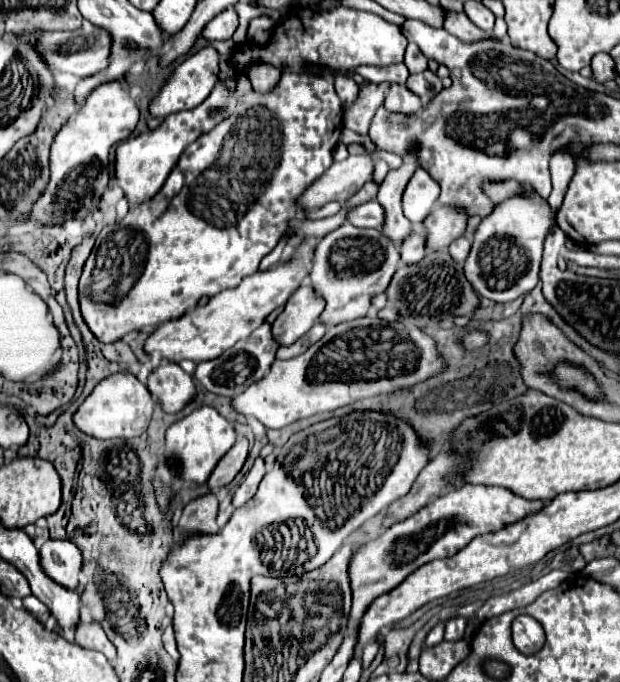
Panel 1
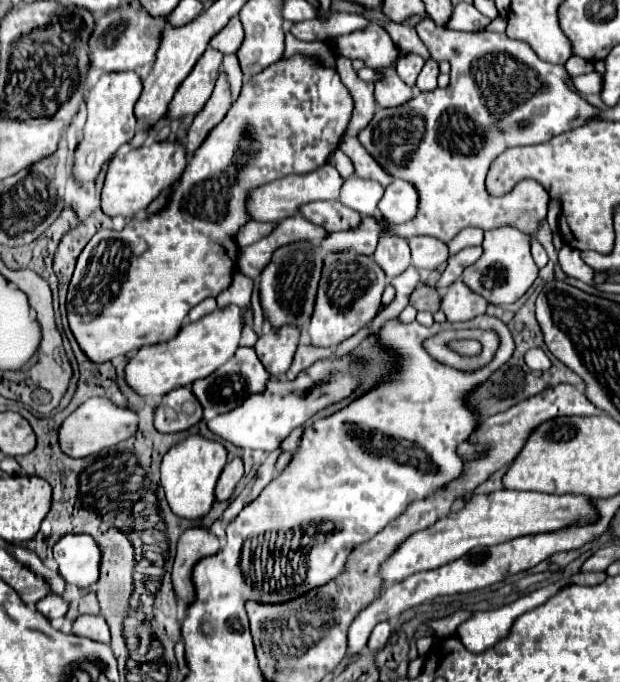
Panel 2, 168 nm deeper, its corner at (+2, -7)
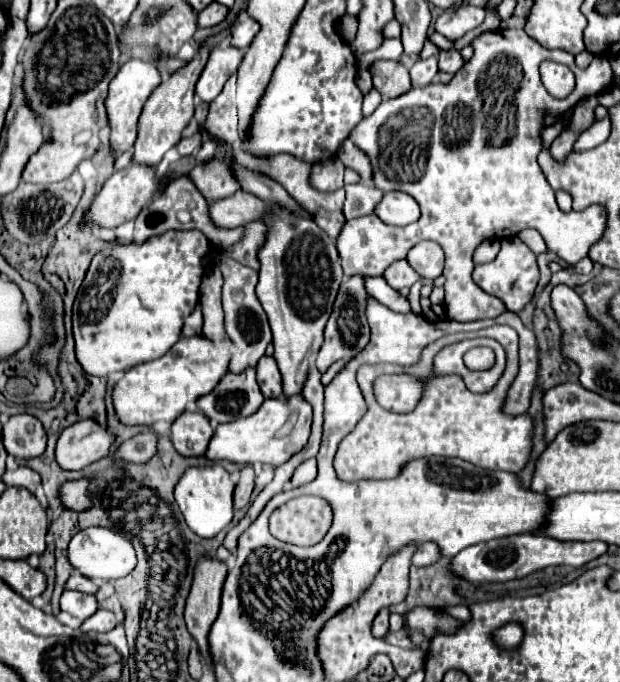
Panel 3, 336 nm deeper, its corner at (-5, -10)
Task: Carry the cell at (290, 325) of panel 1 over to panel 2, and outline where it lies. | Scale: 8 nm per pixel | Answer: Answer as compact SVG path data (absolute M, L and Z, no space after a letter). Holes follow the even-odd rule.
M286 325L280 331L266 329L256 341L256 355L262 361L264 369L270 373L270 377L280 377L290 369L298 337L300 331L294 329L294 325Z

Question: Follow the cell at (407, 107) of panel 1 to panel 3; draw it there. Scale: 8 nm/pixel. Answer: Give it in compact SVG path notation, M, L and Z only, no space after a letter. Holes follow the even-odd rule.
M397 60L375 62L371 66L371 74L373 74L373 86L381 92L383 98L395 98L411 90L409 72Z

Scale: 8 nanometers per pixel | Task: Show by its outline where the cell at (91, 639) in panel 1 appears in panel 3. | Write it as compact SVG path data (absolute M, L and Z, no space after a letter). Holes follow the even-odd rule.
M97 610L93 616L89 616L81 624L81 632L111 632L111 628L115 628L115 624L119 624L119 620L113 612Z

